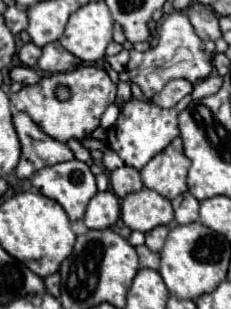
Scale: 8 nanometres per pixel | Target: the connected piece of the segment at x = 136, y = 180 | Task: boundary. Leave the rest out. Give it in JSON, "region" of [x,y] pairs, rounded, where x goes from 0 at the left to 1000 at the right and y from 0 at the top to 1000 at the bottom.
{"region":[[[506,540],[498,553],[481,553],[472,566],[472,592],[481,592],[481,618],[506,631],[506,638],[550,638],[558,625],[584,625],[584,618],[610,618],[619,605],[619,586],[610,586],[610,566],[593,547],[576,540]]]}

